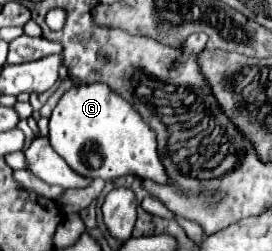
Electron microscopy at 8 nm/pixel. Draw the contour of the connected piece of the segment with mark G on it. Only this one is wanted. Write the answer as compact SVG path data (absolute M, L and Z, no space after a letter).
M87 84L87 86L75 86L75 88L67 90L61 96L57 108L53 110L53 114L49 118L49 140L51 140L53 150L57 150L57 154L63 156L67 166L83 178L109 180L109 178L133 174L139 178L155 180L159 184L167 182L165 170L163 170L159 156L157 156L155 132L143 122L143 118L131 108L131 104L127 104L123 98L119 98L105 84Z

